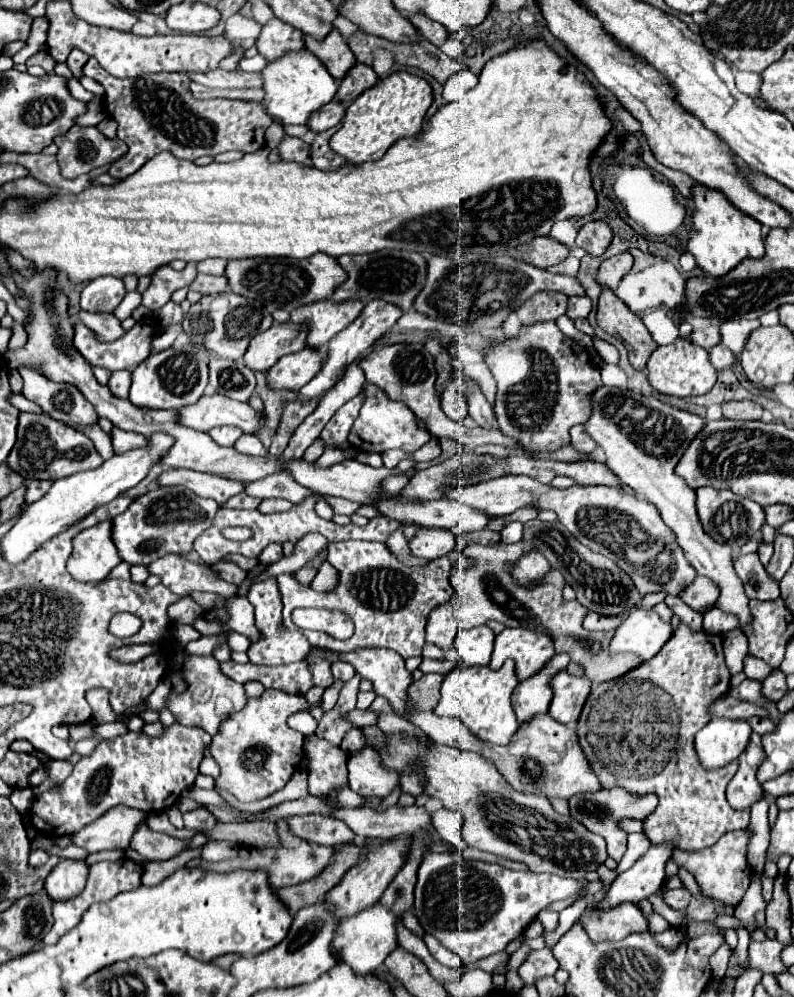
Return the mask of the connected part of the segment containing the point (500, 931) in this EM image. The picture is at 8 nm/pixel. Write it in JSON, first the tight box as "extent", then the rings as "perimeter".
{"extent":[415,852,601,964],"perimeter":[[[431,852],[423,858],[415,886],[415,916],[423,930],[435,936],[447,950],[455,952],[463,964],[477,962],[495,952],[503,952],[509,942],[519,938],[523,930],[537,918],[539,910],[547,908],[555,900],[563,900],[577,890],[585,890],[590,896],[601,890],[601,879],[593,882],[579,882],[571,878],[557,878],[553,874],[533,874],[509,870],[499,864],[489,864],[481,860],[465,860],[457,852]]]}

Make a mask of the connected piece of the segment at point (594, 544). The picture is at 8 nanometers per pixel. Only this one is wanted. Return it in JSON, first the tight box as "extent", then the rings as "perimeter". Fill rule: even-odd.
{"extent":[447,476,697,596],"perimeter":[[[503,476],[477,486],[451,488],[447,490],[447,496],[493,516],[505,516],[519,508],[553,510],[559,516],[559,522],[563,522],[563,526],[583,546],[611,558],[621,570],[625,570],[641,594],[667,592],[671,596],[679,596],[681,590],[695,580],[697,572],[687,562],[673,530],[669,530],[661,520],[657,506],[625,490],[627,488],[621,486],[579,484],[573,484],[571,488],[555,488],[529,476]]]}

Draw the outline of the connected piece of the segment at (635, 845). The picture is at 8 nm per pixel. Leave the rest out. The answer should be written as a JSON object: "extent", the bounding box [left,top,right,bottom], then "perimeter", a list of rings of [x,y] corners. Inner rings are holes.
{"extent":[615,833,651,875],"perimeter":[[[631,833],[627,838],[627,850],[615,872],[619,875],[628,870],[650,848],[651,842],[643,833]]]}

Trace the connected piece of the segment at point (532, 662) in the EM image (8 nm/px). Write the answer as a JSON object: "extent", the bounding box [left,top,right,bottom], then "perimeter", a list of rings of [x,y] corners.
{"extent":[489,628,555,680],"perimeter":[[[505,628],[495,638],[495,650],[489,666],[501,668],[501,664],[511,658],[517,664],[517,678],[527,680],[543,670],[553,656],[555,648],[549,634],[531,632],[525,628]]]}

